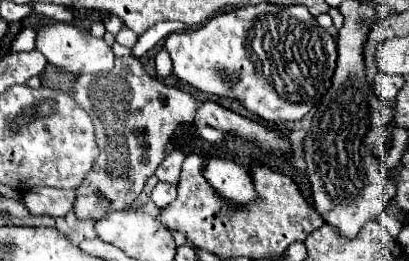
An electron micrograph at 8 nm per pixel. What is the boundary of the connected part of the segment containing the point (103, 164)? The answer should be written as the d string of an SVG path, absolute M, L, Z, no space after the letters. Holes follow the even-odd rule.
M132 54L116 58L114 68L104 74L78 76L72 98L78 106L90 112L100 150L94 168L80 184L74 202L76 216L84 220L98 218L104 214L104 210L110 210L106 206L112 206L112 210L130 208L130 204L142 192L144 182L164 160L164 152L172 144L176 130L182 124L194 122L194 112L198 106L198 102L188 92L150 78L142 62ZM92 106L102 108L94 110Z

